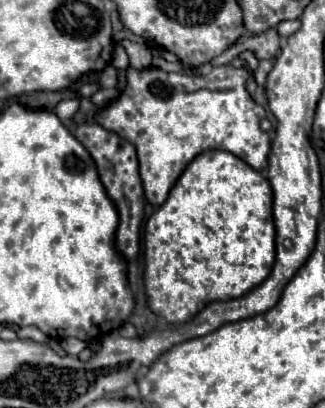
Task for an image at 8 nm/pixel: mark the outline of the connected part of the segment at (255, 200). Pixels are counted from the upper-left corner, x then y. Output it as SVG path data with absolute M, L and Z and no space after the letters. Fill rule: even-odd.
M225 150L199 154L179 176L169 198L145 224L145 292L149 308L169 324L185 324L217 300L233 300L259 286L275 262L273 190L269 180Z

